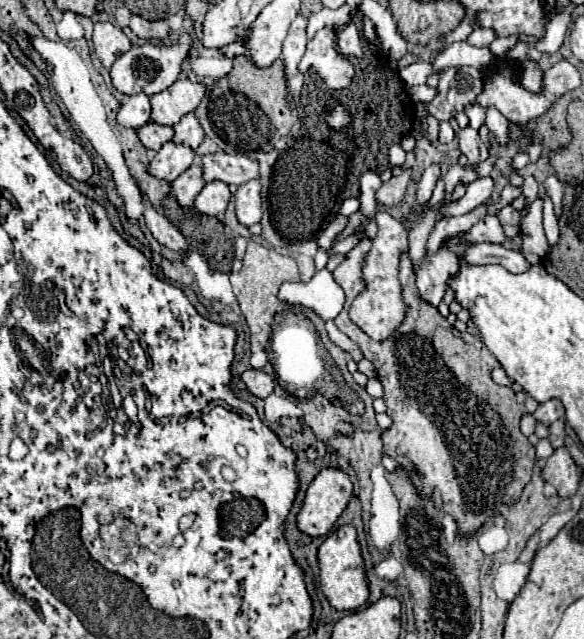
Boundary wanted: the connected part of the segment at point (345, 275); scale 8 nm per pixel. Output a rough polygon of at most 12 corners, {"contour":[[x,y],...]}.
{"contour":[[361,239],[335,325],[377,367],[385,455],[475,533],[531,479],[499,361],[417,297],[385,341],[349,323]]}

